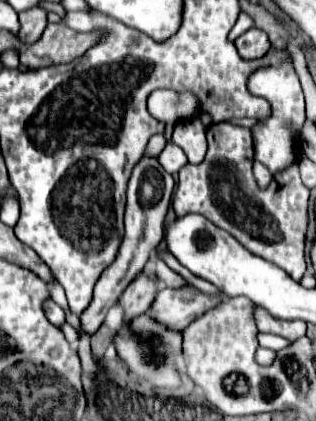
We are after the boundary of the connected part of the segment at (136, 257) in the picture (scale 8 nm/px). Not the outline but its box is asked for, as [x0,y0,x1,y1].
[80,155,174,335]

